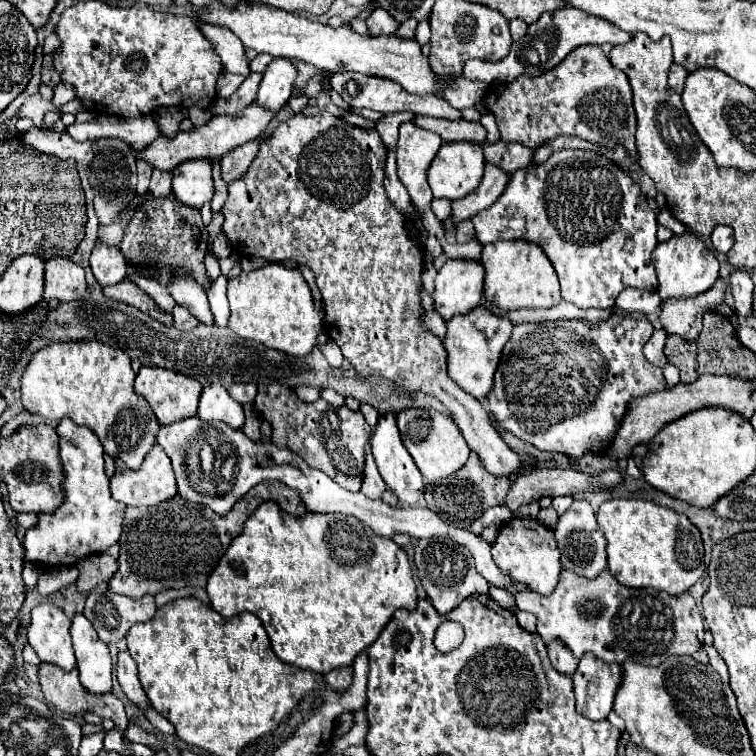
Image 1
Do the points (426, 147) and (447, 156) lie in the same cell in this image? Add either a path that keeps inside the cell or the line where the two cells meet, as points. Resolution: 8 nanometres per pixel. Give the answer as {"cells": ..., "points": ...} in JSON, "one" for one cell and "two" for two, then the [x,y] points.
{"cells":"two","points":[[433,198],[433,193],[427,180],[427,170],[430,168],[433,158],[440,150],[443,142]]}

